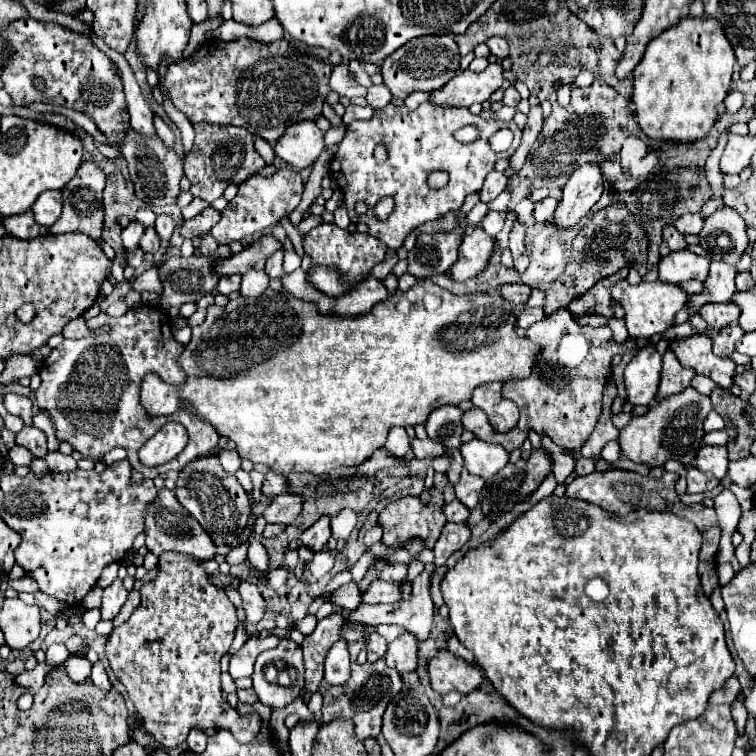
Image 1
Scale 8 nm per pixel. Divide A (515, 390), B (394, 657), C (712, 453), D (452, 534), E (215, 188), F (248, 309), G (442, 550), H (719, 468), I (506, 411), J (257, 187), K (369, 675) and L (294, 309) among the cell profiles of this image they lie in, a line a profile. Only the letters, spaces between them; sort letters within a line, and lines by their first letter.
A
B
C H
D G
E
F L
I
J
K

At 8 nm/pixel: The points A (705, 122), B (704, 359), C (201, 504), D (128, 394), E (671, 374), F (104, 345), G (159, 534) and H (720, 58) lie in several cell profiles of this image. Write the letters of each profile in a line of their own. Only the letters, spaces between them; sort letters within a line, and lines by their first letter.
A H
B
C
D F
E
G

